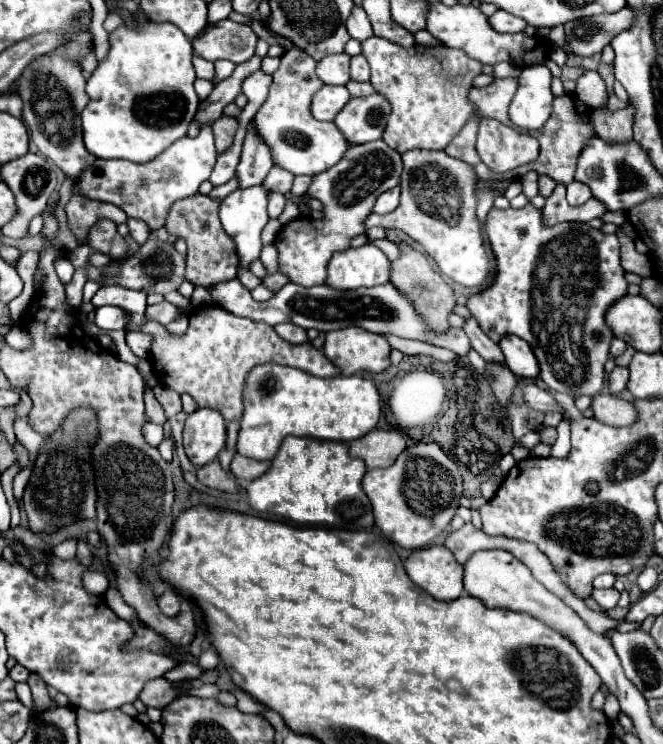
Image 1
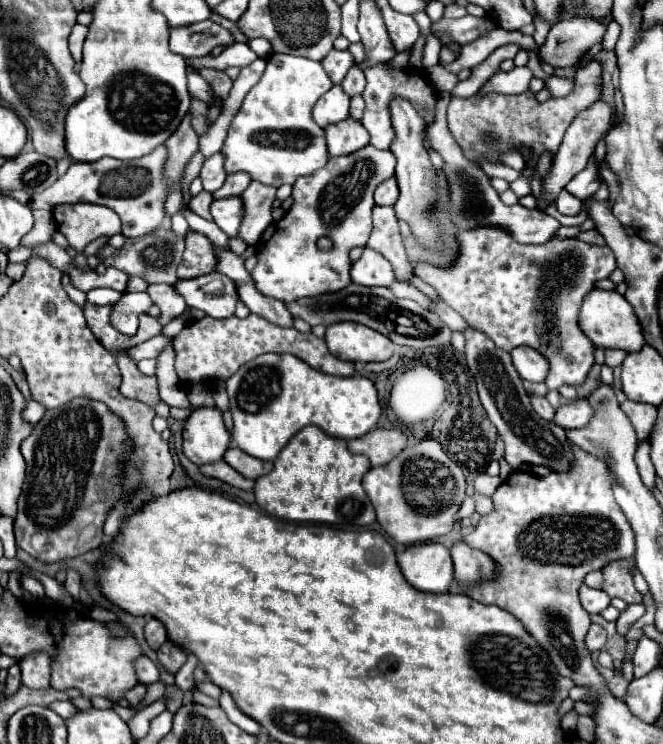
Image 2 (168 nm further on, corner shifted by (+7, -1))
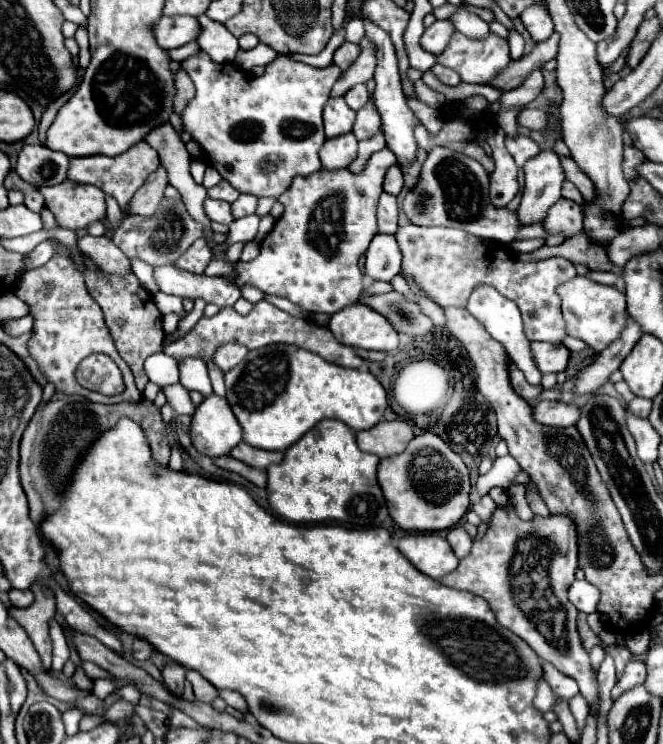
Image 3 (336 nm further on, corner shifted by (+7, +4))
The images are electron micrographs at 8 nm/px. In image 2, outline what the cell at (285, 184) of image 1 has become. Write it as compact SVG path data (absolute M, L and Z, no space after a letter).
M252 181L248 189L242 193L242 205L244 205L244 217L240 223L240 237L254 245L264 229L272 223L272 203L274 203L276 189L268 189L268 185L260 185L258 181Z

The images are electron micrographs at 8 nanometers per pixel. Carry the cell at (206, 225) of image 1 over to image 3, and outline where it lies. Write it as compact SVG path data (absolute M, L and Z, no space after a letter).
M200 238L192 244L192 248L188 248L188 252L184 252L184 256L180 256L180 260L176 262L176 268L184 268L188 272L202 274L204 268L208 266L208 262L210 262L210 256L212 254L210 254L206 240Z

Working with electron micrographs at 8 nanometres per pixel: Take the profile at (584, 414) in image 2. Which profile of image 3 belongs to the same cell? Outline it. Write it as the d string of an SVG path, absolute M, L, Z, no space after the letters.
M542 400L534 406L534 418L546 426L558 426L558 428L574 426L580 418L580 408L576 404Z

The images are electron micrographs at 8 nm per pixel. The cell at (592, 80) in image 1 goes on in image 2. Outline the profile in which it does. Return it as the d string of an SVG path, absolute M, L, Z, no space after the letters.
M548 77L544 81L544 87L550 91L552 97L564 97L572 91L572 81L568 79L560 79L560 77Z

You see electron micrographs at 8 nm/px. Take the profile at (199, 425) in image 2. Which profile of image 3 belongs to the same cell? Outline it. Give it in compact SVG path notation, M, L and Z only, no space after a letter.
M210 394L192 414L190 440L204 456L226 456L242 442L242 428L232 414L226 398Z

